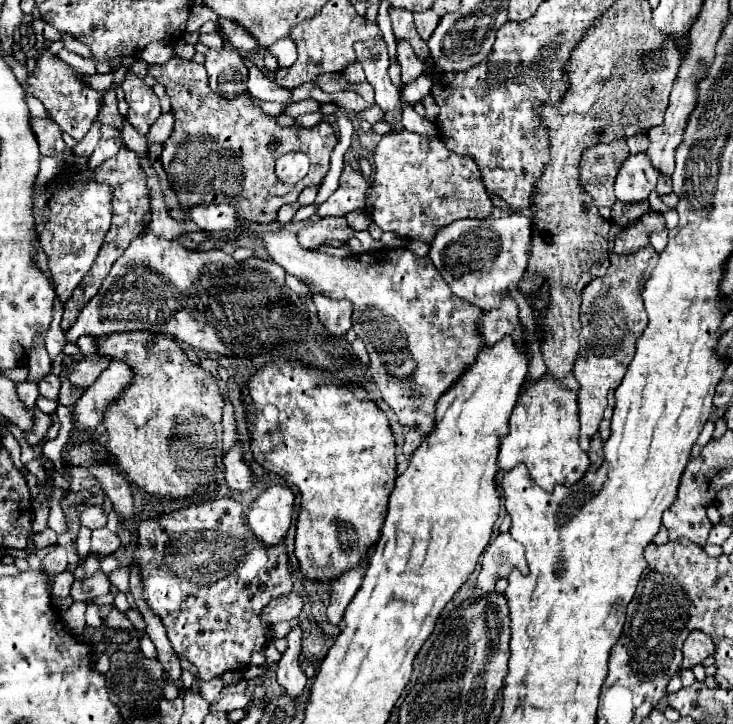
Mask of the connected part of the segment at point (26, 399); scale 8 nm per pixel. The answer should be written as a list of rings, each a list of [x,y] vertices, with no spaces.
[[[16,382],[16,390],[18,390],[20,400],[22,400],[26,406],[34,406],[36,398],[40,396],[40,394],[38,394],[38,386],[32,384],[32,382]]]

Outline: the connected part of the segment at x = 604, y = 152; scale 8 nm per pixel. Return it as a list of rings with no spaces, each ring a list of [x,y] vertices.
[[[626,138],[612,140],[608,144],[600,142],[584,150],[580,160],[580,182],[592,194],[596,206],[612,208],[616,202],[614,180],[624,156],[628,156]]]

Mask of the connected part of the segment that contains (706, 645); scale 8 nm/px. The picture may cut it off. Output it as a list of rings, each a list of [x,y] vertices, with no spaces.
[[[692,630],[682,646],[682,654],[684,654],[682,668],[692,668],[696,664],[702,664],[706,656],[710,656],[712,652],[714,652],[714,642],[704,632]]]

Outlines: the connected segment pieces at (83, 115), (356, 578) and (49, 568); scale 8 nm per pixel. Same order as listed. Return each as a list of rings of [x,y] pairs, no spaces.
[[[44,52],[38,58],[38,66],[26,82],[26,92],[36,96],[48,108],[52,120],[62,128],[62,132],[70,134],[76,140],[82,140],[82,136],[90,130],[98,116],[98,110],[102,108],[104,98],[104,92],[90,88],[86,82],[82,82],[82,78],[74,72],[70,64],[50,52]]]
[[[366,562],[360,564],[356,570],[350,570],[346,572],[340,580],[336,580],[332,584],[332,592],[330,592],[330,606],[326,610],[326,616],[328,616],[328,622],[338,626],[342,622],[342,614],[348,606],[348,602],[354,598],[356,590],[360,588],[360,582],[362,582],[362,576],[366,572]]]
[[[58,548],[58,550],[54,550],[52,554],[48,554],[48,556],[44,558],[42,570],[48,572],[50,578],[54,578],[56,574],[64,572],[64,570],[66,570],[66,552],[64,552],[62,548]]]

